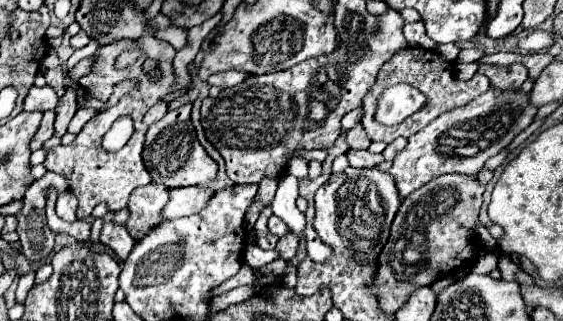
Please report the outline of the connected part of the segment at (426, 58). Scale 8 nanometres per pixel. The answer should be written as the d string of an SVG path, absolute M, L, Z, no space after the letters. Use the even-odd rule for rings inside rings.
M405 47L405 49L397 49L397 53L381 67L379 75L377 75L377 81L373 83L373 87L369 89L369 93L363 97L363 103L361 103L361 109L363 109L363 117L361 117L361 125L363 129L367 131L369 139L371 141L383 141L383 143L393 143L397 137L411 137L415 135L417 131L421 131L425 125L429 125L437 115L441 115L443 111L451 109L451 107L459 107L459 105L465 105L473 99L477 98L481 93L484 93L489 89L489 79L481 73L475 73L472 79L469 81L459 81L455 77L455 69L451 63L445 63L441 61L433 51L425 51L425 49L413 49L413 47ZM395 83L409 83L413 87L417 87L419 91L423 91L427 97L429 97L429 105L421 111L417 111L415 115L411 115L407 121L403 121L401 125L395 125L395 127L385 127L385 125L379 125L373 117L371 117L371 109L373 105L377 103L377 99L381 97L381 93L395 85Z

